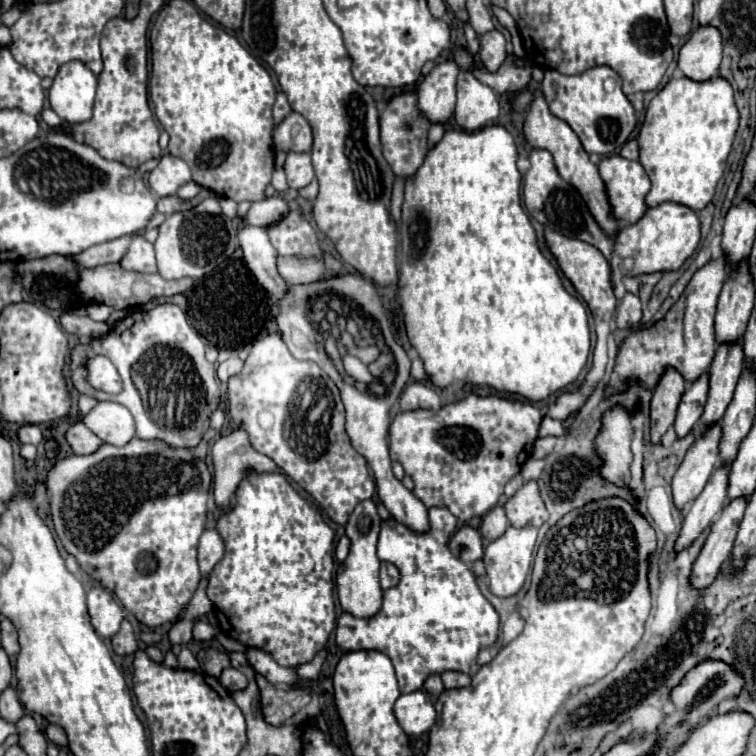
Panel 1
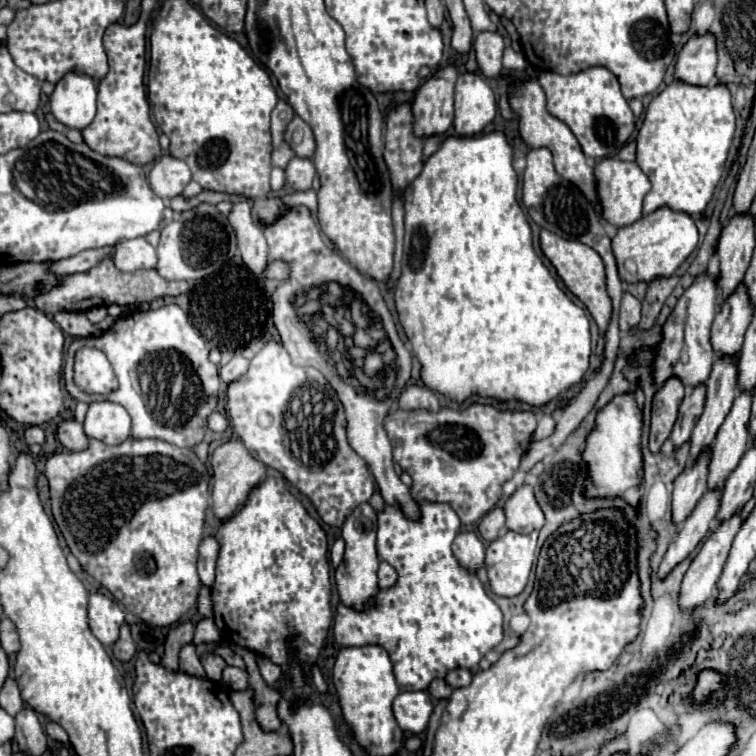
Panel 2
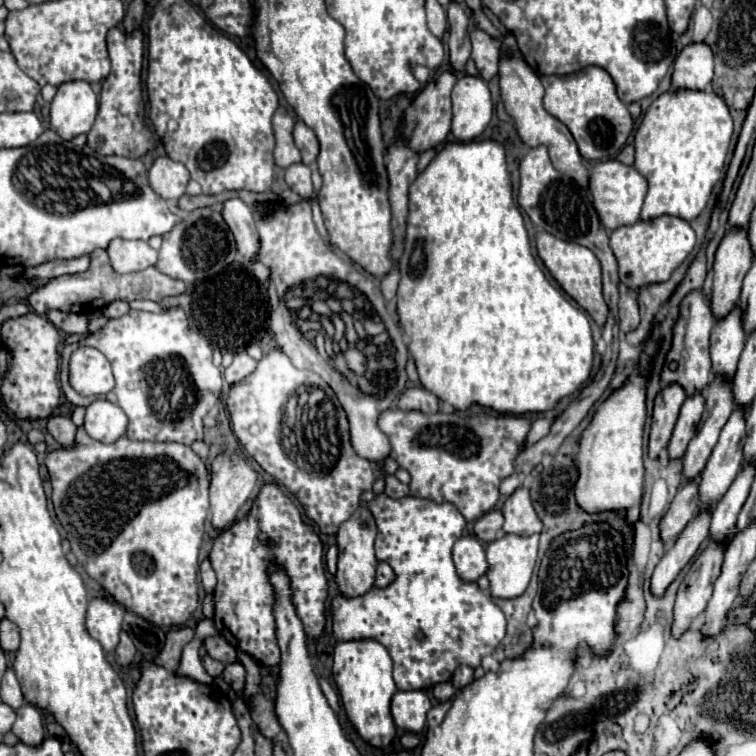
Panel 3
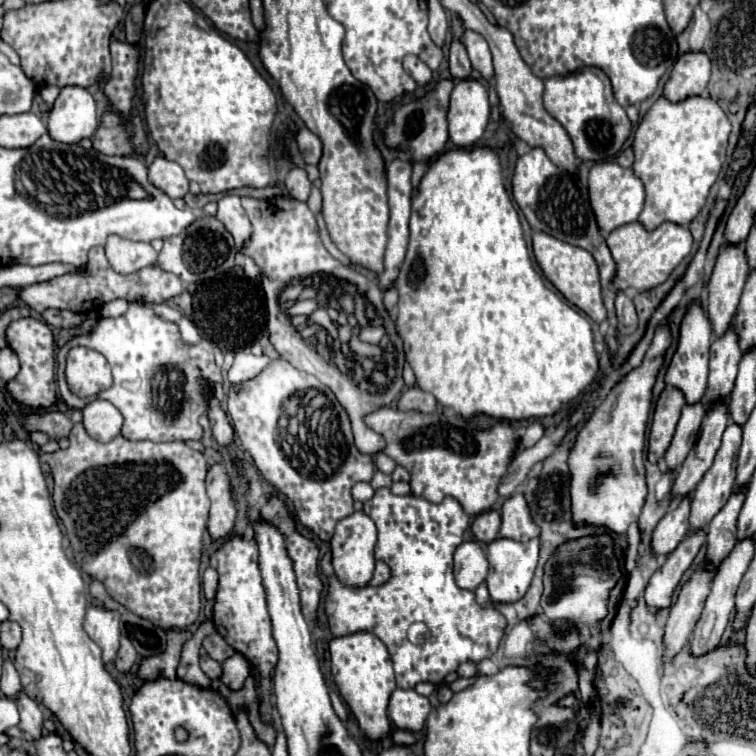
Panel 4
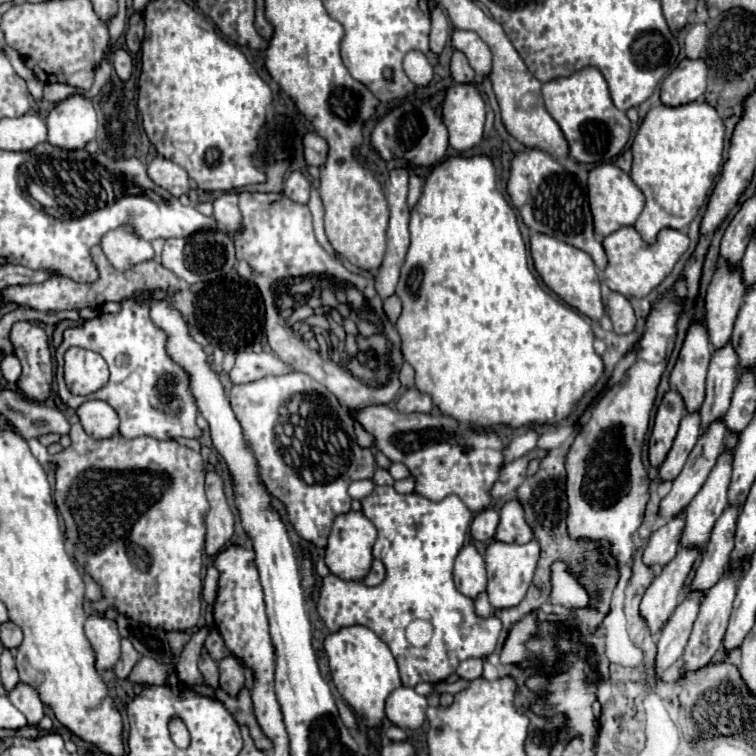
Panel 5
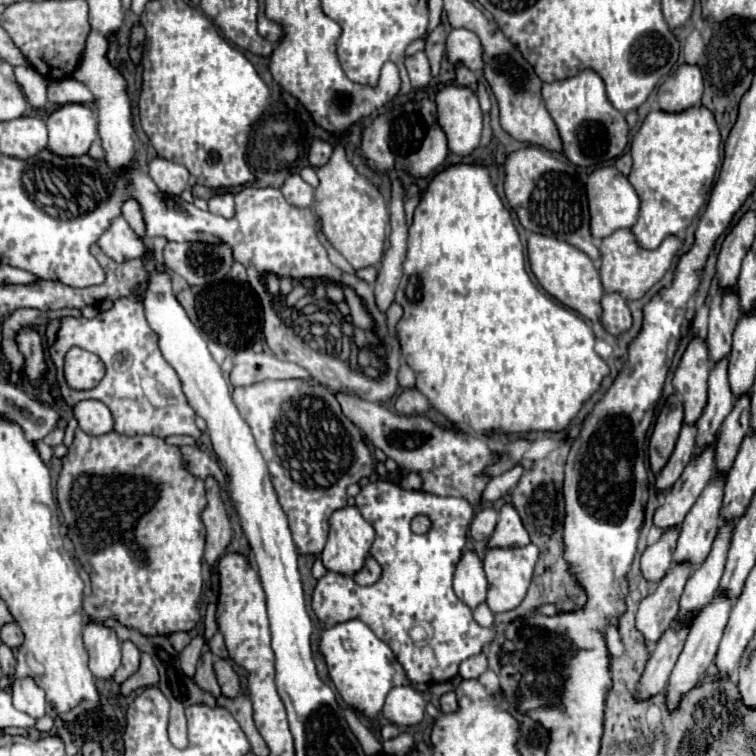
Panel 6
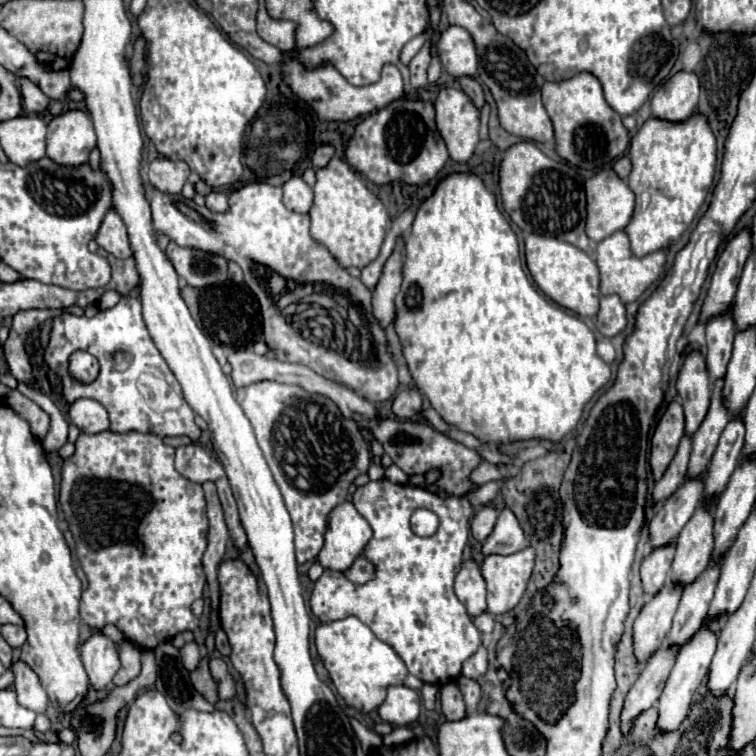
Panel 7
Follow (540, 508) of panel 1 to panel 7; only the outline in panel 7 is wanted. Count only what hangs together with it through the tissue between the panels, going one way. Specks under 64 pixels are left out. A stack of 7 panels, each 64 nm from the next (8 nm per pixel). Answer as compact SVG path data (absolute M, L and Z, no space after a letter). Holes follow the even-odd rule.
M504 508L498 516L496 528L486 538L482 552L484 554L514 554L528 546L528 538L524 536L514 512L510 508Z

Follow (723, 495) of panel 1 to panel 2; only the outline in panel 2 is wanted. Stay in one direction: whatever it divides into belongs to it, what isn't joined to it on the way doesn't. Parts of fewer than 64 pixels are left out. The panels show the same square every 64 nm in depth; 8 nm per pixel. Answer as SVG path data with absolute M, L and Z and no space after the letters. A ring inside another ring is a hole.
M706 490L704 496L700 498L700 504L696 504L692 516L684 520L682 528L676 534L676 540L670 544L658 570L660 578L664 578L678 562L682 562L696 548L696 544L710 532L710 526L718 514L718 506L720 490Z

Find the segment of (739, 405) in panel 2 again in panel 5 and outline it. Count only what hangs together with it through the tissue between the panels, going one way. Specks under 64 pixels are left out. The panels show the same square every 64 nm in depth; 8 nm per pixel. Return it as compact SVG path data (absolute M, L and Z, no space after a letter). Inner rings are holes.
M726 432L724 450L718 456L716 466L712 468L712 472L710 472L708 480L704 482L704 486L700 488L700 492L692 498L692 504L688 504L688 508L686 508L686 528L684 528L684 536L682 536L682 546L704 550L704 546L706 546L706 542L710 538L710 530L712 530L714 522L718 520L718 516L728 506L726 492L728 492L728 484L730 484L730 478L732 478L732 452L734 452L736 444L738 444L738 434L736 432Z

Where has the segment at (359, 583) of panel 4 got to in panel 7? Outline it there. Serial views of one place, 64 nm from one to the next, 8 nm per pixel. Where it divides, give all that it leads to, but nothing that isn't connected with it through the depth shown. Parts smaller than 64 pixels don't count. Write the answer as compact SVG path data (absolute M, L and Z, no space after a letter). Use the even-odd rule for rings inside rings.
M344 502L330 512L324 538L318 562L324 568L346 572L352 562L362 556L364 546L372 538L372 528L352 502Z

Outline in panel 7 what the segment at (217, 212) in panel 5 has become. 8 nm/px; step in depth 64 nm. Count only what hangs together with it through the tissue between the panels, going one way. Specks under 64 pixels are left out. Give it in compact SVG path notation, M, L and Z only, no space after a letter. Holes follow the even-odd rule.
M212 192L206 196L206 208L212 212L226 212L228 210L228 194Z

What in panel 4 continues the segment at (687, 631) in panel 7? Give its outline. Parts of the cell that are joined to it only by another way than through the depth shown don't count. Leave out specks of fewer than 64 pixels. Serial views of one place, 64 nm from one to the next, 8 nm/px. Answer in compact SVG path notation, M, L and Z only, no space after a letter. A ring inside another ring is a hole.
M746 488L744 492L732 492L724 508L720 508L720 512L712 518L712 524L708 524L706 528L708 530L706 560L710 560L712 566L720 566L720 562L732 552L738 540L736 538L736 518L744 504L744 496L746 496Z

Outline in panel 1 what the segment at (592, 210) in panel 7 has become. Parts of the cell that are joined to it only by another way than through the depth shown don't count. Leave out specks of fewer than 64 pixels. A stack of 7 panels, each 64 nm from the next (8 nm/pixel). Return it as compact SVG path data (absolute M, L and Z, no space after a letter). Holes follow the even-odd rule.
M608 156L600 162L600 176L606 182L612 214L624 222L638 222L648 210L644 198L650 190L650 178L640 162L622 156Z

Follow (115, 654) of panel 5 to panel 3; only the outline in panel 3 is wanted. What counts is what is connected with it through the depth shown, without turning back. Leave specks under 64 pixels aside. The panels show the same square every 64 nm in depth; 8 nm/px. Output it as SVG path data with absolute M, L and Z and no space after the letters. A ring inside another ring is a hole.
M92 598L86 616L86 628L92 638L96 638L106 652L114 652L118 644L118 634L122 628L124 610L106 598Z

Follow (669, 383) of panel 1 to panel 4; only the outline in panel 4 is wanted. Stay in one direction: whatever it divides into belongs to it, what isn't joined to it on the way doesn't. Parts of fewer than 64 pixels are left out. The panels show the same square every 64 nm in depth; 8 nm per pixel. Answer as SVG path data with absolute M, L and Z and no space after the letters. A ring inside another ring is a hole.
M666 386L662 390L654 408L654 418L652 418L650 438L648 438L648 460L652 464L656 464L658 458L664 456L664 452L668 450L684 404L686 404L684 394L678 388Z

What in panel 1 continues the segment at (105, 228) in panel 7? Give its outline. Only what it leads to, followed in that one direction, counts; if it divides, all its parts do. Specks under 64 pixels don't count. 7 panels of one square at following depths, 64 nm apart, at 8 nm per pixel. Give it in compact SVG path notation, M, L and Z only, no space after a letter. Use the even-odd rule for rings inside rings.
M136 236L128 248L128 254L120 262L126 270L142 272L142 274L154 274L156 270L156 256L154 256L154 246L144 238Z

